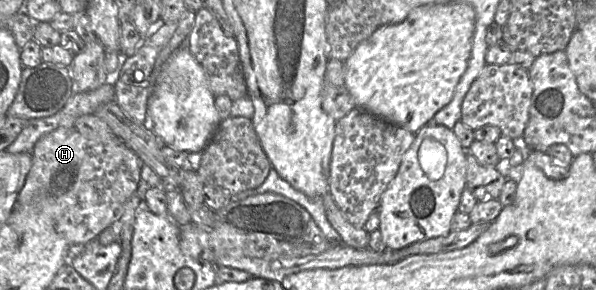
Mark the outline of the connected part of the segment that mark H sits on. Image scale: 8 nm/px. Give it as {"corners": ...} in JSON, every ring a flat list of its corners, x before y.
{"corners":[[60,127,36,142,32,150,31,168,17,197,16,210,45,215,56,231,65,238,69,247,85,244,97,238,119,218,121,208,138,188,143,164,123,141,96,142,84,137,74,127]]}

